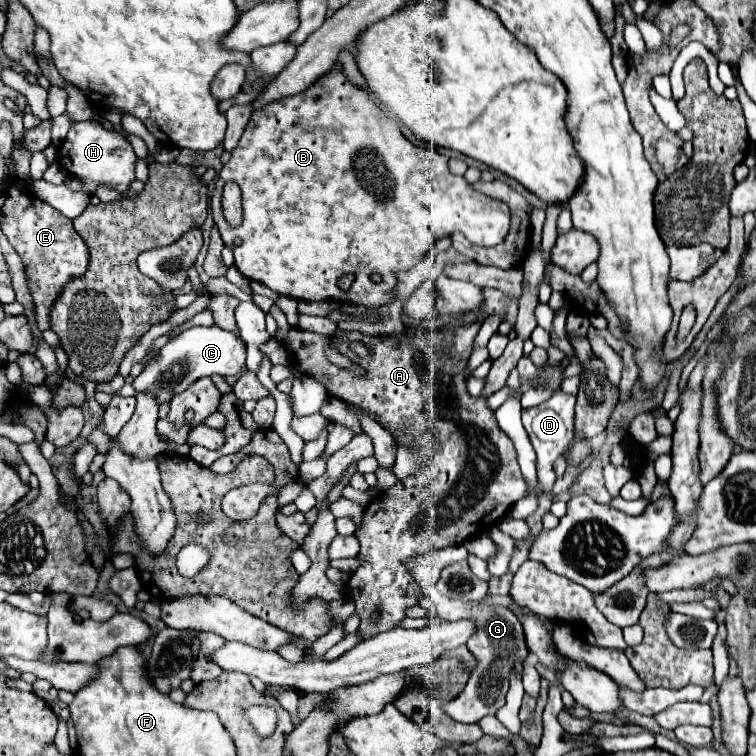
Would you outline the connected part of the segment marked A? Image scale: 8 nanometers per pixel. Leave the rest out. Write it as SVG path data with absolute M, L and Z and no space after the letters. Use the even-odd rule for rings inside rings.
M475 323L457 331L447 329L447 333L443 329L443 335L407 327L401 337L371 339L359 335L349 341L345 341L345 337L335 339L333 343L339 353L367 371L363 379L333 367L323 357L323 345L329 343L327 337L307 331L293 331L293 335L289 331L285 337L287 353L307 377L319 381L341 401L377 413L383 427L387 427L397 441L411 443L413 435L423 431L423 425L427 423L435 427L441 439L441 451L433 457L429 467L415 477L395 483L385 493L381 491L377 499L365 507L363 525L355 533L361 543L361 567L347 583L355 601L355 613L361 615L359 631L363 633L363 639L371 637L373 631L397 627L397 623L405 619L405 609L417 605L421 599L423 591L407 573L403 565L405 559L459 545L473 535L487 531L527 493L527 483L521 477L511 439L499 429L495 413L485 405L485 399L473 399L465 389L469 377L465 367L479 327L481 325ZM351 343L369 347L371 357L365 359L353 353L349 347ZM375 609L381 613L377 621L373 621Z

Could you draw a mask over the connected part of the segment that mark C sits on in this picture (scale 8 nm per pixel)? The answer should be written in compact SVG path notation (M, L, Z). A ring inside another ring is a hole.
M217 325L212 327L193 327L177 337L173 337L167 345L159 349L159 353L153 357L153 361L141 371L139 377L133 379L133 389L137 393L151 393L159 405L173 399L173 395L183 393L191 383L195 383L201 377L211 375L235 375L241 367L245 367L245 343L225 331L219 331ZM167 373L175 373L175 383L167 381Z

